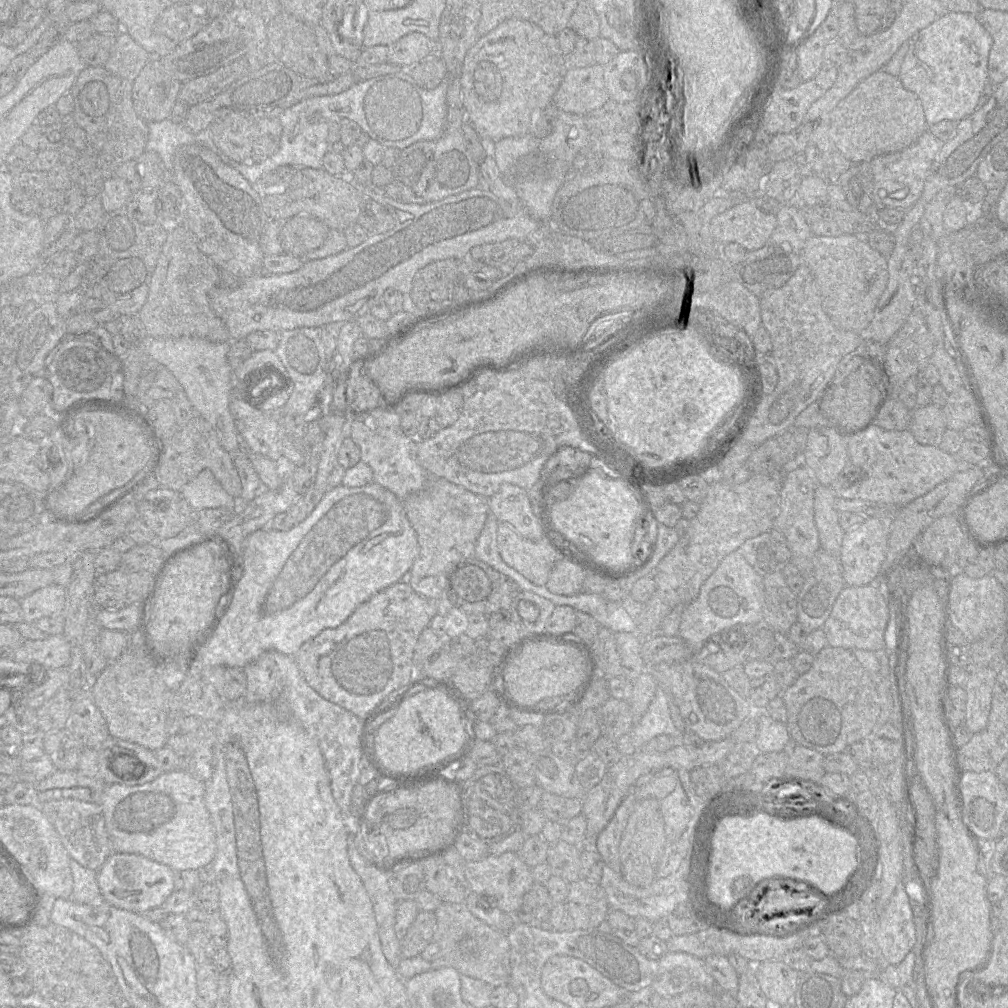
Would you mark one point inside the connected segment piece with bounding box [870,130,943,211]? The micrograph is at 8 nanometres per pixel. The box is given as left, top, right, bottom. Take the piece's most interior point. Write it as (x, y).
(898, 178)

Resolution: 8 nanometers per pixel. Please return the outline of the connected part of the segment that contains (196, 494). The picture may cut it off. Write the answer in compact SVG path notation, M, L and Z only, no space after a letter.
M210 470L201 471L179 493L194 511L206 508L236 509L236 500L223 489Z

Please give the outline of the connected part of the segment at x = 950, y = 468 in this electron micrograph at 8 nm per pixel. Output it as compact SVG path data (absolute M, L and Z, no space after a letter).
M874 425L867 429L866 431L854 435L847 439L847 451L848 451L848 461L855 468L855 473L858 476L858 492L857 498L872 502L893 504L895 506L905 506L915 498L922 496L932 490L935 486L941 482L947 480L954 473L957 472L957 464L955 458L952 454L947 453L939 448L938 445L922 445L915 439L914 435L910 429L905 430L885 430L878 425Z

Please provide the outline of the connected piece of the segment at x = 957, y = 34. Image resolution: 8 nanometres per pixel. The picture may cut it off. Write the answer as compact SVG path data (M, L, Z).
M948 11L909 39L910 46L898 78L907 90L915 93L921 100L928 126L944 120L959 122L971 115L977 109L978 100L989 82L988 59L993 40L976 16Z

